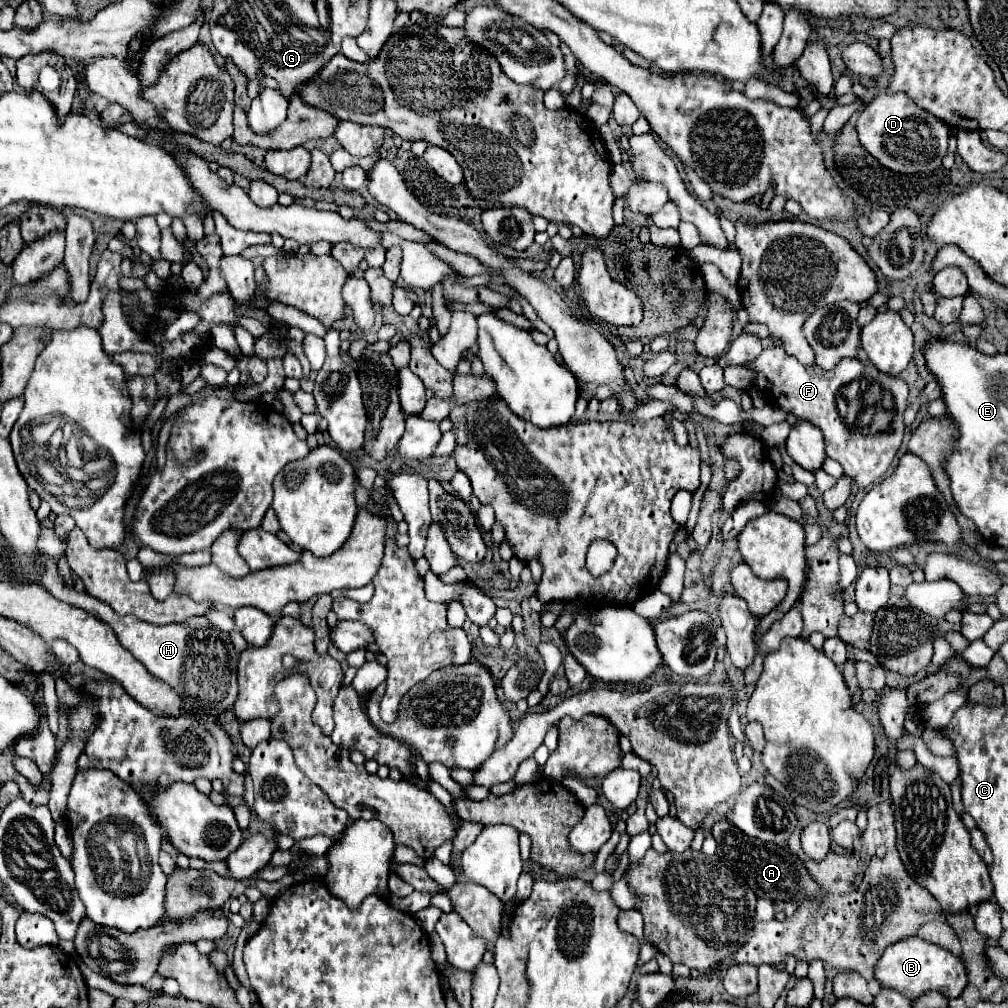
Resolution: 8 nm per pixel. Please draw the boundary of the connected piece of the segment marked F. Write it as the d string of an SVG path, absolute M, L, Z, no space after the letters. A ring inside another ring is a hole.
M782 347L764 349L762 355L748 367L758 371L762 381L766 379L766 387L762 387L762 391L770 403L792 411L798 421L810 421L822 429L826 439L826 455L842 465L844 475L854 481L854 491L866 491L888 471L904 437L904 411L908 407L908 385L900 377L884 375L876 367L862 365L858 359L840 361L836 371L822 371L818 365L804 367L796 361L796 357L786 355ZM860 379L878 383L882 389L882 395L876 403L878 429L860 429L844 419L848 409L842 389Z

